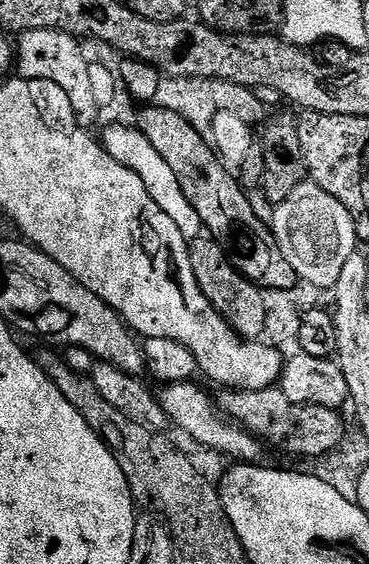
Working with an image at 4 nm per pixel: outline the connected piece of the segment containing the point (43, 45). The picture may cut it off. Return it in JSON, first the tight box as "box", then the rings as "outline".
{"box":[16,30,100,128],"outline":[[[29,30],[16,38],[16,70],[23,78],[48,81],[59,86],[64,96],[68,96],[78,123],[83,128],[90,128],[100,114],[100,107],[96,104],[96,96],[92,96],[91,63],[86,62],[82,46],[79,39],[59,30]]]}

